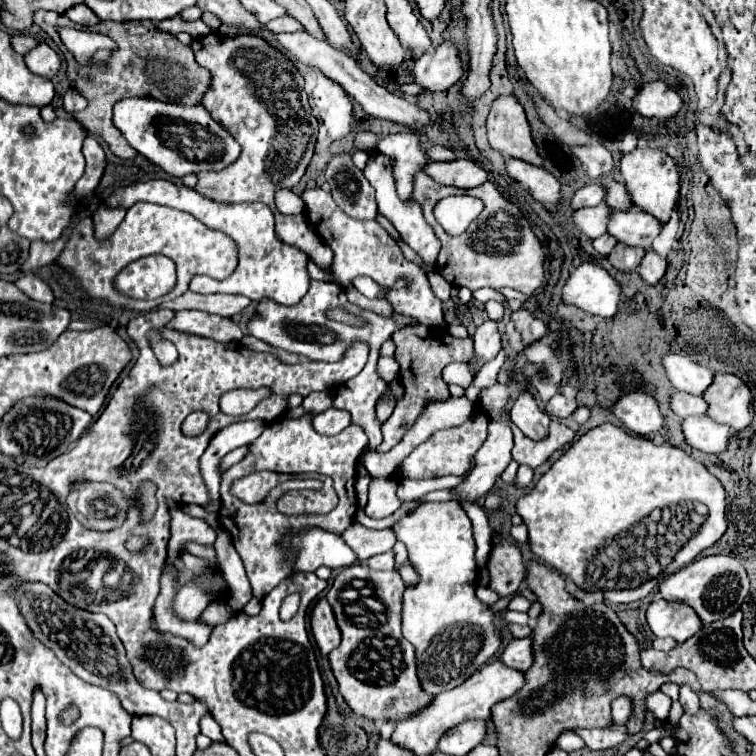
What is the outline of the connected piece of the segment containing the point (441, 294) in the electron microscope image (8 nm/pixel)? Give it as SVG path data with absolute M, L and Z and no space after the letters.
M430 271L430 273L428 273L428 281L430 281L430 285L432 285L434 295L436 295L440 301L448 301L448 299L450 299L450 289L452 289L452 285L450 285L444 277L440 277L436 271Z

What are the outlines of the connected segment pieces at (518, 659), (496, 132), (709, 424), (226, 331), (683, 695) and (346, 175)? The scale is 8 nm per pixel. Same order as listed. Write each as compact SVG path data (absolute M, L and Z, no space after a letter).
M512 639L506 649L500 653L500 663L508 663L508 667L516 667L518 671L528 671L532 665L532 641L526 639Z
M500 95L494 99L486 119L486 129L490 145L504 157L516 157L532 165L542 165L524 109L514 95Z
M706 415L684 419L682 431L684 431L686 443L698 451L704 451L704 453L724 451L728 445L728 439L732 435L730 427L716 423Z
M179 311L167 324L167 327L176 331L198 335L198 337L210 337L214 341L240 341L244 333L226 317L210 315L202 311Z
M682 685L682 687L680 687L680 703L682 703L684 711L690 713L690 715L700 709L700 705L698 705L698 695L696 695L688 685Z
M338 153L326 167L326 181L332 187L336 205L354 219L376 219L378 207L374 199L374 187L354 167L350 153Z

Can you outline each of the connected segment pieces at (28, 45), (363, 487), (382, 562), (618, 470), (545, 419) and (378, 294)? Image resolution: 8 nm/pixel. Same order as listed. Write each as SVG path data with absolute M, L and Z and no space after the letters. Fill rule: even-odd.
M14 35L14 37L10 39L10 43L12 43L12 49L14 49L16 53L22 53L22 55L24 55L24 51L28 53L32 47L38 45L38 41L36 41L34 37L30 37L30 35Z
M358 477L356 479L356 495L358 495L358 505L366 505L366 495L368 495L368 481L370 477Z
M388 551L388 553L382 553L382 555L374 555L366 561L366 565L372 567L372 569L378 569L378 571L394 569L394 553Z
M612 423L598 425L572 443L532 491L516 503L516 511L528 527L532 553L570 577L582 591L604 591L612 603L632 603L646 597L660 579L692 563L726 531L724 489L702 463L678 447L668 443L656 445ZM668 535L672 535L672 545L668 545Z
M522 391L514 399L510 419L528 439L540 441L540 439L544 439L548 435L550 417L544 411L540 411L534 397L530 393L526 393L526 391Z
M356 277L356 279L354 279L354 287L356 287L362 295L366 295L366 297L370 297L370 299L382 299L382 297L386 297L386 293L388 293L386 287L376 285L376 281L374 281L374 279L368 279L368 277Z

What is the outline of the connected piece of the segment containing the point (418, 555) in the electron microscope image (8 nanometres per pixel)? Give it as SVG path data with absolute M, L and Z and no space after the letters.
M422 503L398 523L394 523L396 539L402 541L408 549L410 561L420 575L418 585L406 589L402 603L402 635L416 649L416 665L420 687L426 693L438 695L446 689L454 689L462 685L474 671L484 667L484 663L498 651L500 635L494 631L492 619L494 611L488 611L488 605L478 601L475 595L477 587L477 567L474 563L476 544L472 531L472 521L466 511L454 503Z

